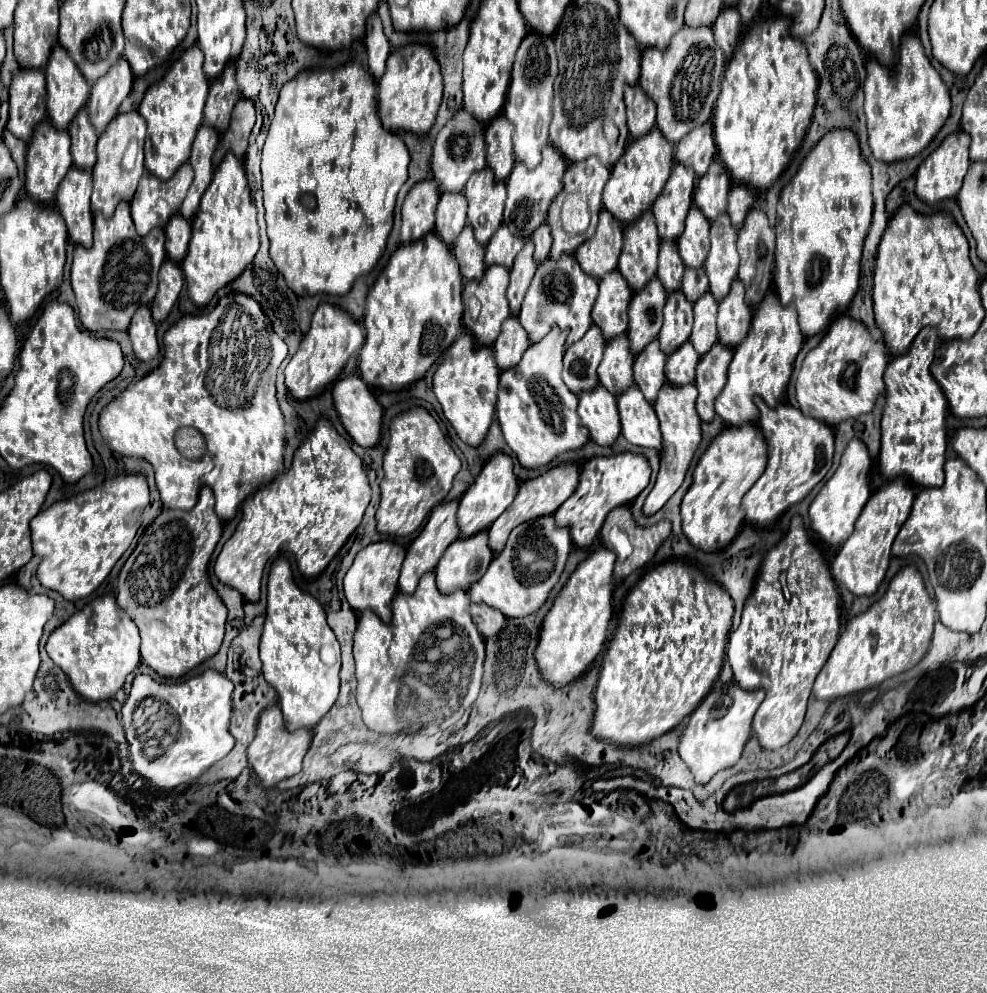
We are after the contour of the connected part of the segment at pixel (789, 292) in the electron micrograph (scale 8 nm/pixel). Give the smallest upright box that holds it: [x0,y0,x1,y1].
[774,128,872,336]

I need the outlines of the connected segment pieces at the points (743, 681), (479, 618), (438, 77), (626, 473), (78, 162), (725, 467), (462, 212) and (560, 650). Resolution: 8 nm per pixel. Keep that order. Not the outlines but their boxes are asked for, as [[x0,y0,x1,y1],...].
[[726,516,840,750],[470,602,506,638],[378,44,442,134],[554,452,650,548],[68,108,98,172],[682,424,766,552],[436,192,466,246],[534,548,616,688]]

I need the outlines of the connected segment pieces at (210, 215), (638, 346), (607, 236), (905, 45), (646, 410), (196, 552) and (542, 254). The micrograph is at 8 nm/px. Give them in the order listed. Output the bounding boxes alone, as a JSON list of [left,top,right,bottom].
[[182,154,260,306],[626,278,666,354],[574,210,622,278],[864,34,952,164],[618,386,662,450],[116,486,226,678],[530,224,552,264]]

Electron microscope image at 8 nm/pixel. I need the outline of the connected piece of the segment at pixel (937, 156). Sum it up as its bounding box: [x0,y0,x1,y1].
[916,130,970,204]

